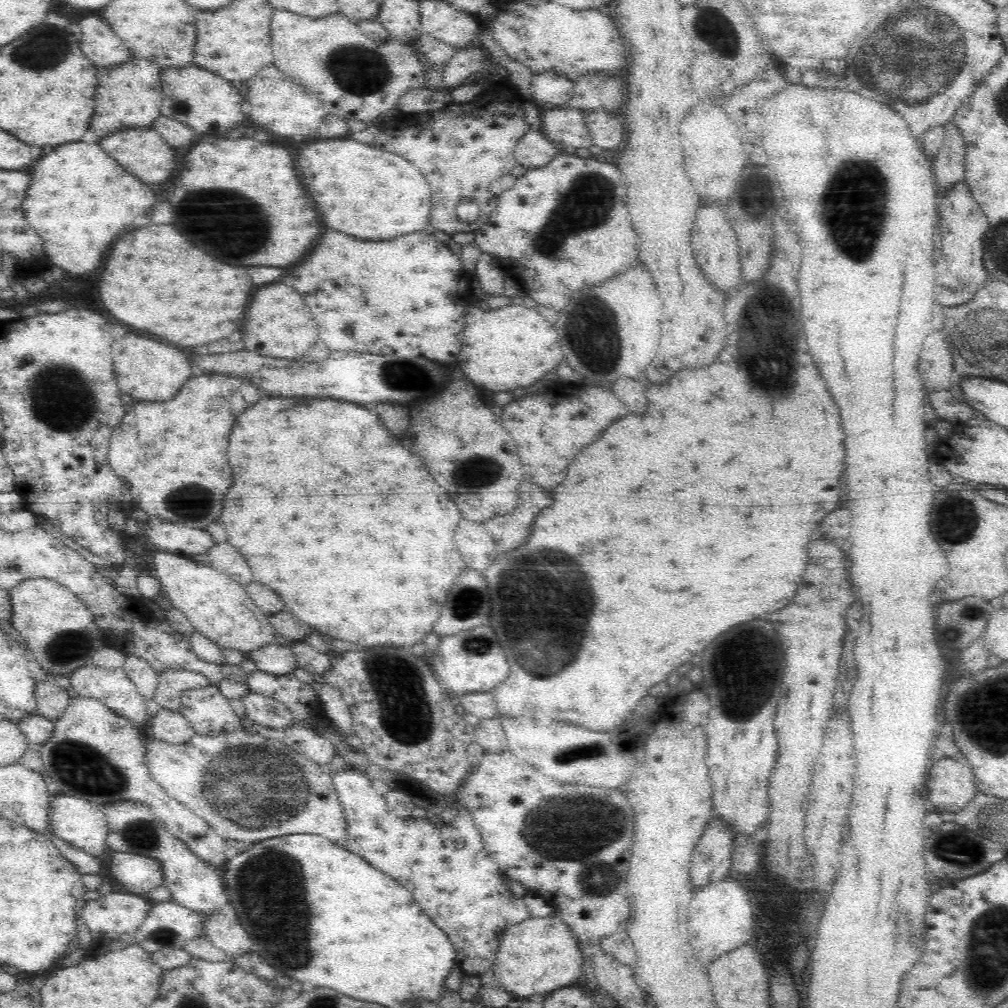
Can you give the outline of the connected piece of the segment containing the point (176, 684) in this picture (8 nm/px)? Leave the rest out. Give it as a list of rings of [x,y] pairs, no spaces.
[[[170,668],[159,672],[159,683],[152,707],[179,711],[181,696],[192,687],[195,679],[184,669]]]

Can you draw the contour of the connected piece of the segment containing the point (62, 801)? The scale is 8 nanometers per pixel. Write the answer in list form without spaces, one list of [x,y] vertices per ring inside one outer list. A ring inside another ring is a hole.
[[[54,793],[49,817],[51,830],[60,838],[76,848],[85,850],[90,855],[106,858],[107,836],[110,834],[110,830],[102,806],[86,802],[84,798]]]

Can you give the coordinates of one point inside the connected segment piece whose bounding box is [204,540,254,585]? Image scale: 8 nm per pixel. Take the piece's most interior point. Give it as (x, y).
(222, 556)

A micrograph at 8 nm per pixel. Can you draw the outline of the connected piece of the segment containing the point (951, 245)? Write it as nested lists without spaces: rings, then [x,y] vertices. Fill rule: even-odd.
[[[966,182],[954,185],[946,191],[946,198],[940,201],[939,223],[936,234],[936,250],[934,251],[935,271],[935,304],[938,312],[946,307],[960,307],[969,303],[988,279],[983,264],[983,238],[988,230],[986,214],[974,202]]]

